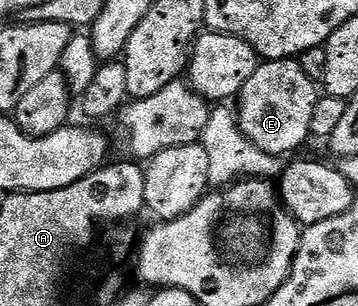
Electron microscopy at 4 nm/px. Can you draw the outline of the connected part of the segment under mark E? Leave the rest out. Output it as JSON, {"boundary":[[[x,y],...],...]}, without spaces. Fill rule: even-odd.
{"boundary":[[[299,59],[270,60],[257,66],[254,78],[242,86],[238,97],[240,105],[235,105],[234,111],[242,134],[246,134],[258,150],[284,158],[287,152],[310,140],[310,118],[314,116],[317,99],[317,81],[306,78],[306,70],[302,70]]]}

